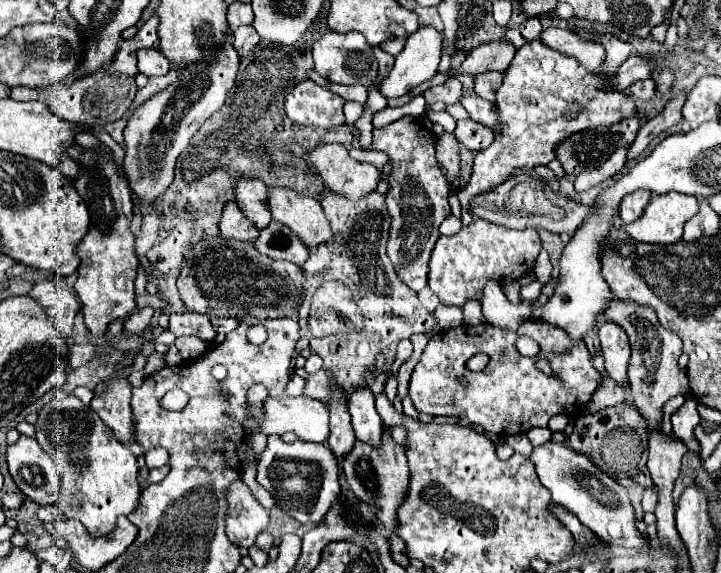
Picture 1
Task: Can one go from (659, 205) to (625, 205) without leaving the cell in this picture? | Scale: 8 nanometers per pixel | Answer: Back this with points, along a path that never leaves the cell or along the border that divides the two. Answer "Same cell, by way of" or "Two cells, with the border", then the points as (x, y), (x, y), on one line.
Two cells, with the border (623, 225), (631, 224), (634, 220), (640, 218), (653, 195)

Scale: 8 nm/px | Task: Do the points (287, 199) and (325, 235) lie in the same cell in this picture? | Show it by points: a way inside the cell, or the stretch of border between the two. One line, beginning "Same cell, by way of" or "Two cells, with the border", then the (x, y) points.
Same cell, by way of (304, 217)

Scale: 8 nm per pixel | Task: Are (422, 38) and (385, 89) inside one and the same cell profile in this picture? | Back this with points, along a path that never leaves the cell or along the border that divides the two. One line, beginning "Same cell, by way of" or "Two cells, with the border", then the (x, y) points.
Same cell, by way of (404, 79)

